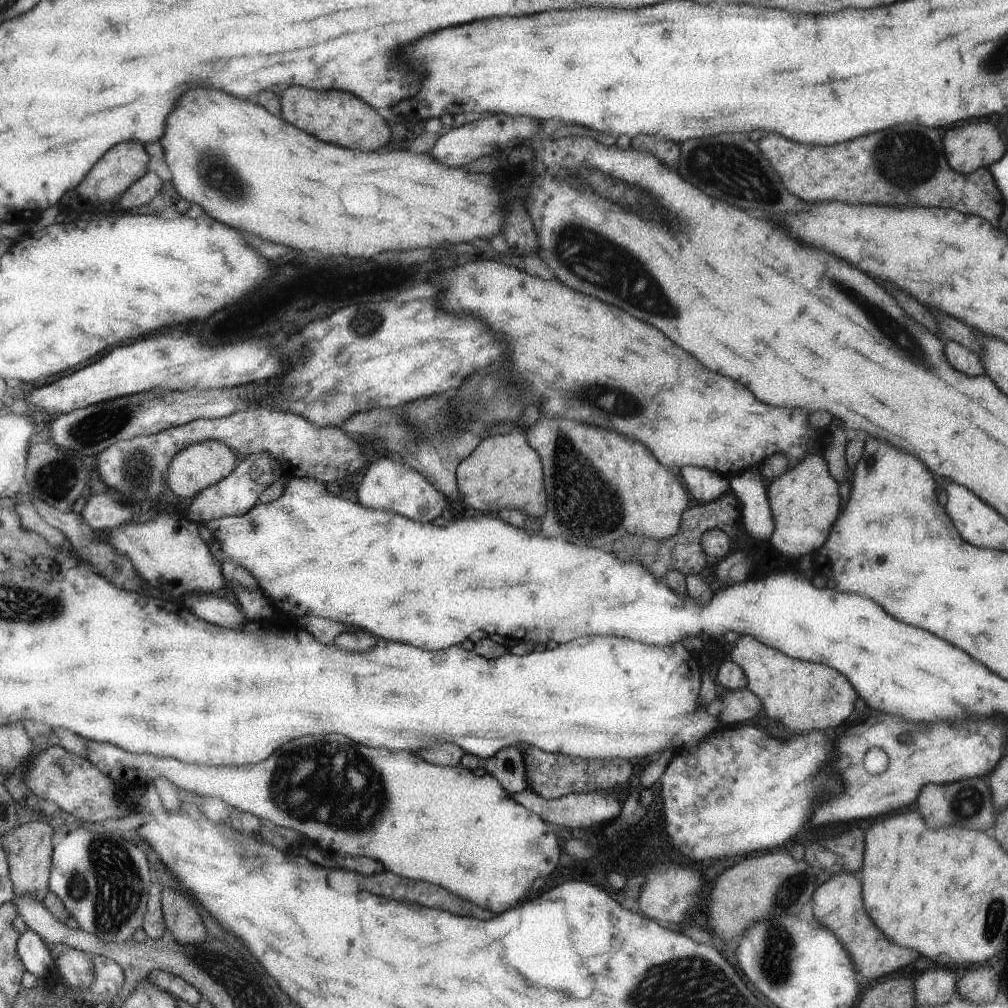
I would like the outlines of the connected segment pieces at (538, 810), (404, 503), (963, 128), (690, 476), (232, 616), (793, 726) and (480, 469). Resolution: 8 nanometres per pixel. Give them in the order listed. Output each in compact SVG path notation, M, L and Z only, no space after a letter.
M525 788L523 792L515 794L515 800L519 800L519 804L523 804L523 808L531 808L529 812L542 817L549 824L565 826L571 830L581 830L581 828L589 828L589 826L604 826L618 819L619 813L622 811L622 799L621 796L615 796L613 792L617 792L617 789L593 790L587 794L570 793L556 799L544 799L530 788Z
M381 458L373 464L367 466L359 486L357 486L357 502L363 508L371 510L387 510L387 512L397 512L401 516L407 516L409 520L423 520L429 522L439 516L439 512L447 506L447 499L442 492L434 487L415 469L407 468L406 464Z
M987 122L953 124L945 131L943 152L950 167L959 174L970 175L979 167L989 168L1006 154L1005 142Z
M695 466L680 467L679 474L691 493L691 498L699 504L719 498L729 488L728 477L717 472Z
M193 592L193 594L183 597L181 606L209 624L229 630L231 628L241 628L248 621L244 614L241 614L229 600L219 598L214 593Z
M739 636L729 658L747 675L747 689L759 698L765 714L793 732L811 732L839 726L851 712L857 698L853 686L839 672L811 662L787 658L785 654L759 644L752 636Z
M515 429L509 434L496 434L481 440L477 444L477 448L458 466L458 489L462 504L468 512L475 514L495 515L501 508L515 508L515 510L525 512L527 516L533 514L533 516L541 518L545 514L545 490L543 490L541 462L539 453L527 444L527 438L521 430Z

